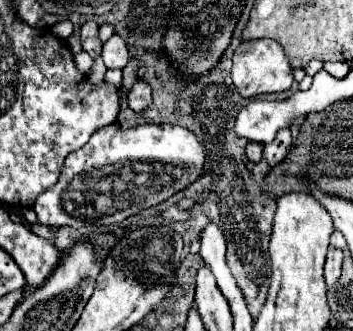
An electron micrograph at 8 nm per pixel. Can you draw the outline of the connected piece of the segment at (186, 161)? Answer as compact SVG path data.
M111 124L95 132L83 148L65 158L59 180L55 182L55 186L37 196L37 202L33 202L33 210L37 214L37 222L43 226L99 230L165 202L173 194L191 186L201 176L201 172L205 172L205 150L197 134L189 132L187 128L173 124L137 124L131 128L121 128L117 124Z

